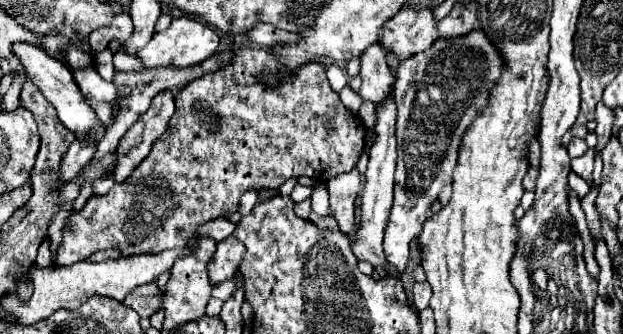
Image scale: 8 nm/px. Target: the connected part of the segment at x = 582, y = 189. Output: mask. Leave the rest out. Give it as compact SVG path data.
M574 172L568 176L568 184L570 184L570 188L574 190L574 194L578 196L578 200L582 200L582 198L590 192L590 186L588 186L580 176L576 176Z

